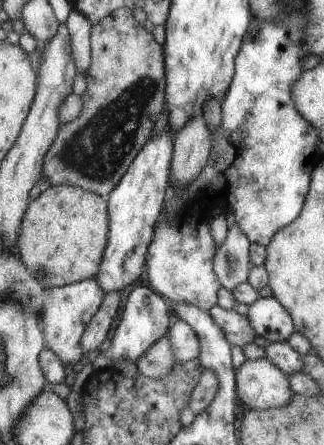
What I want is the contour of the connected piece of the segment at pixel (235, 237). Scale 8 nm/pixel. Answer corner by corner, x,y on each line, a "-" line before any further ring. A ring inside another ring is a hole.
235,223
227,227
220,247
213,254
213,272
220,285
230,290
246,281
248,270
253,266
249,260
249,241

